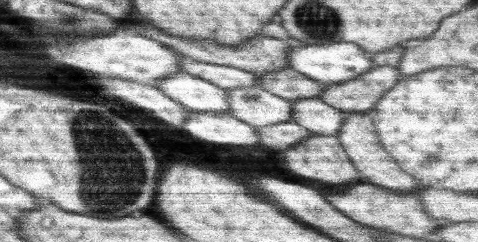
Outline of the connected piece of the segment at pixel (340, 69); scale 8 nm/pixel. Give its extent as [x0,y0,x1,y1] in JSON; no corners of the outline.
[287,42,374,85]

